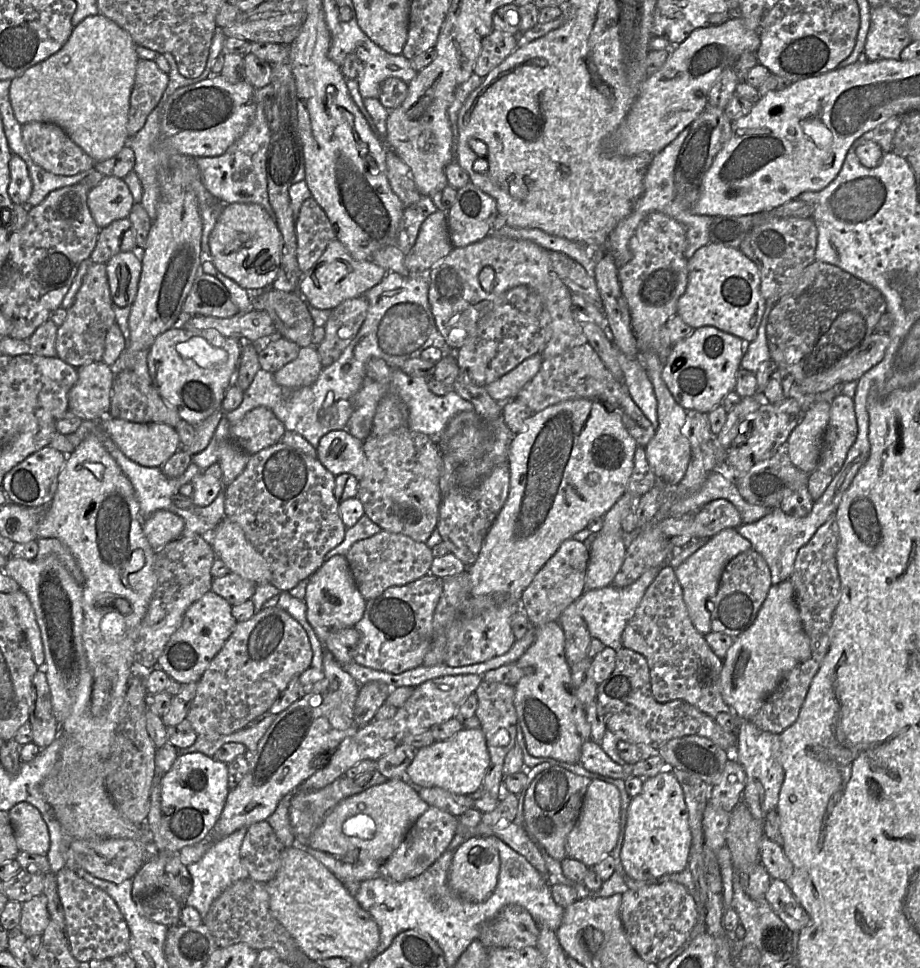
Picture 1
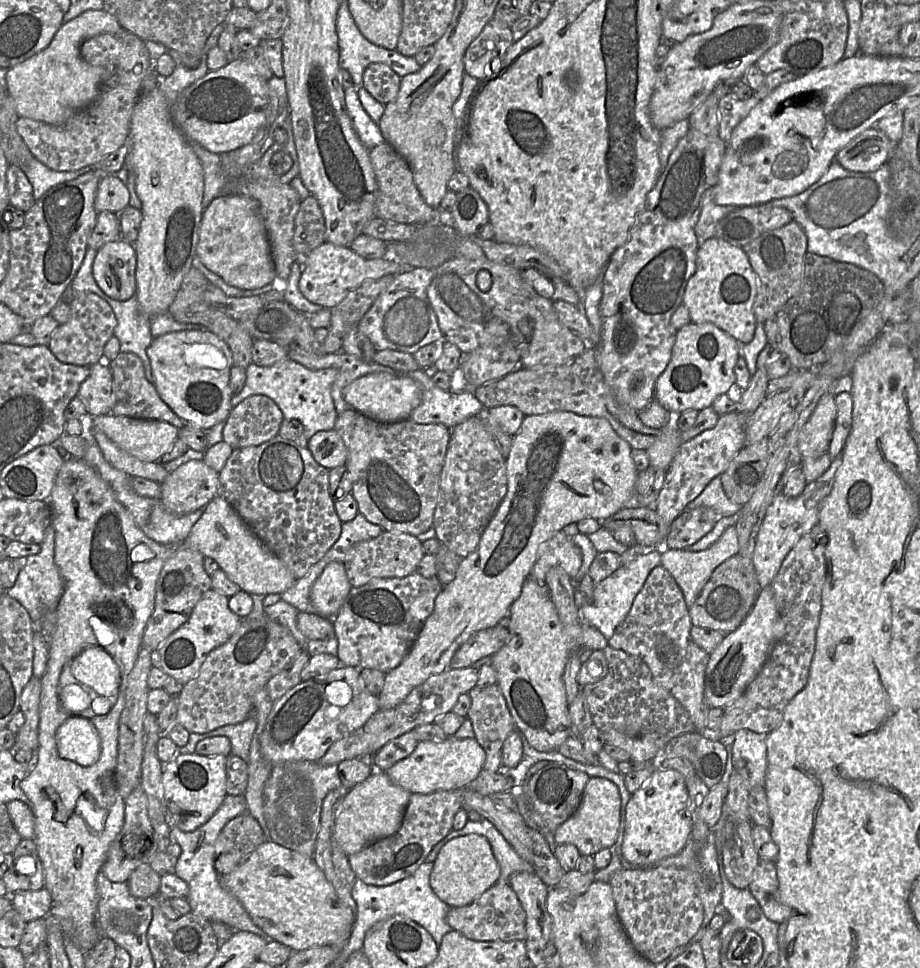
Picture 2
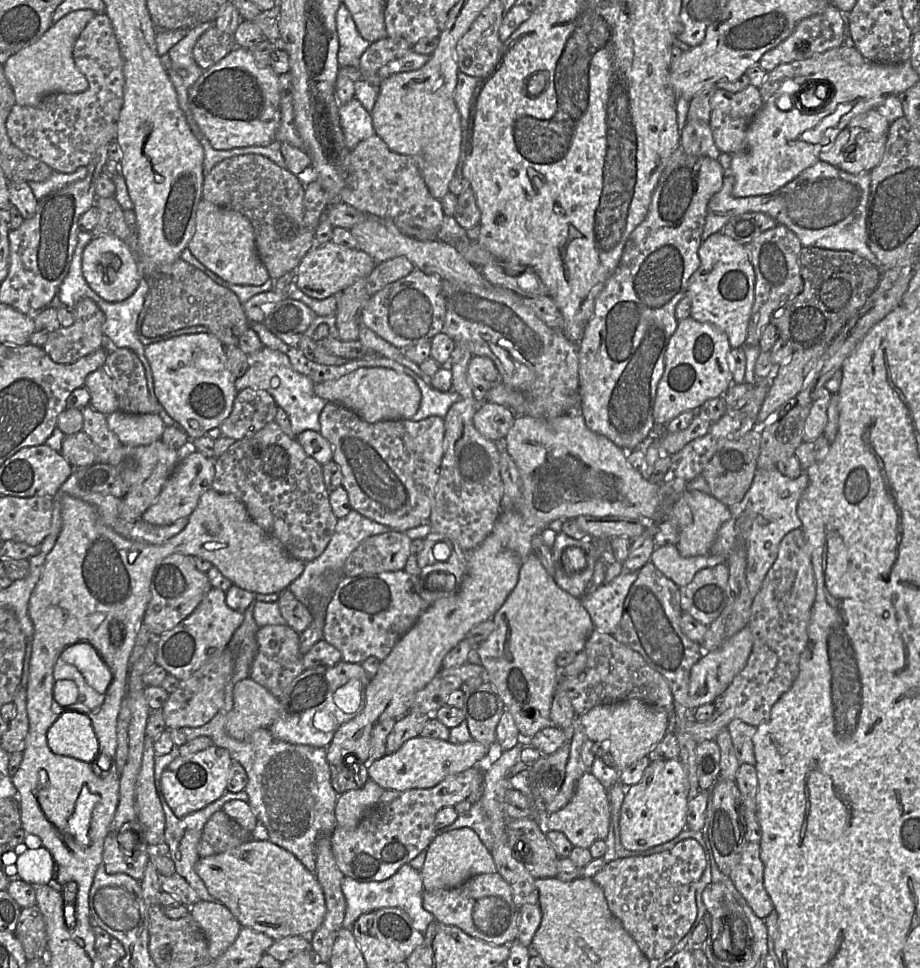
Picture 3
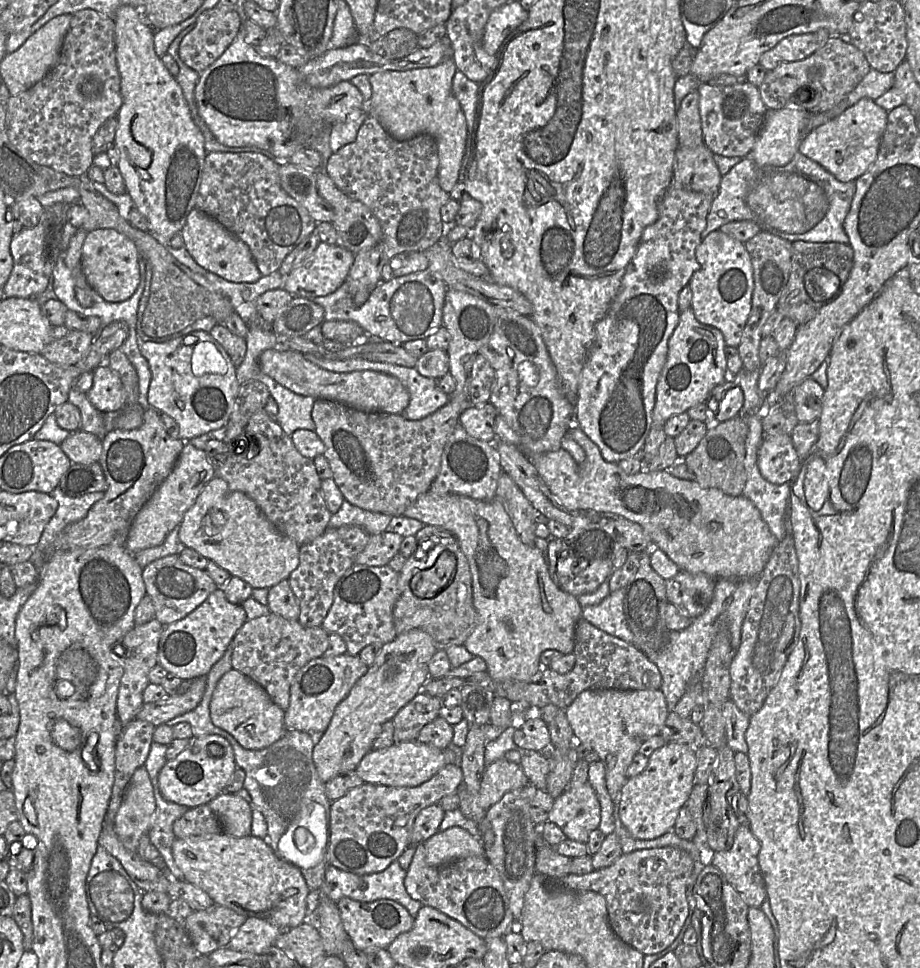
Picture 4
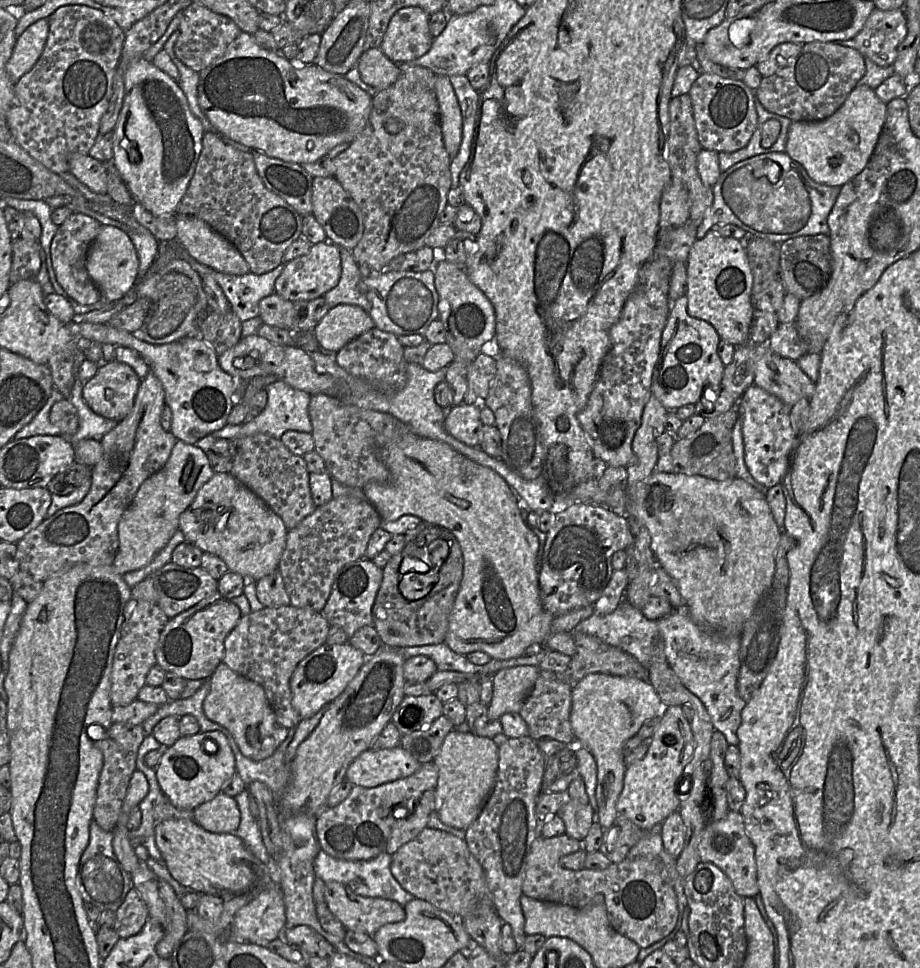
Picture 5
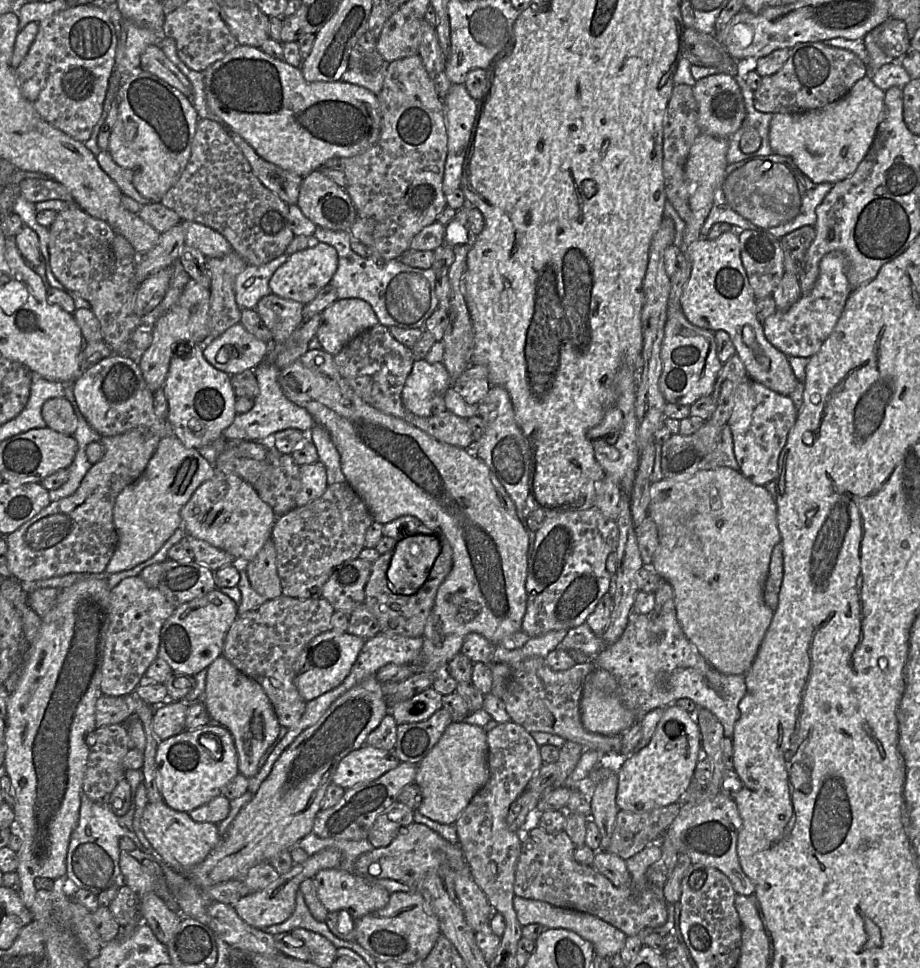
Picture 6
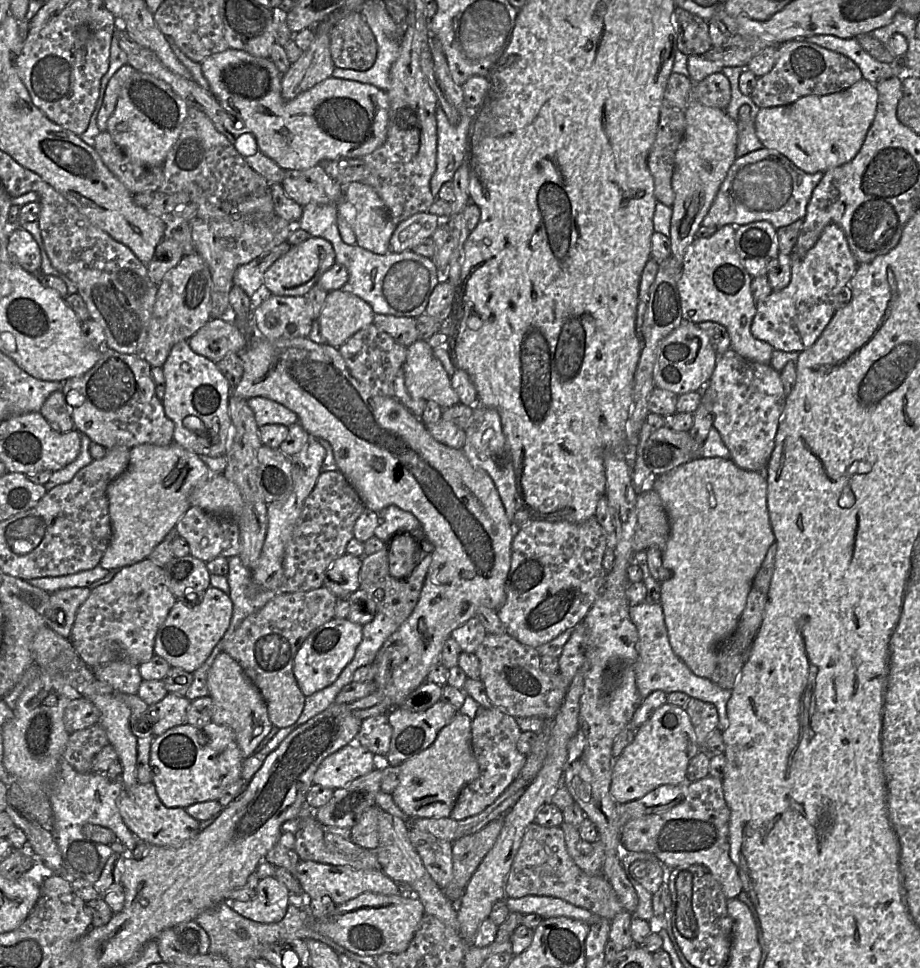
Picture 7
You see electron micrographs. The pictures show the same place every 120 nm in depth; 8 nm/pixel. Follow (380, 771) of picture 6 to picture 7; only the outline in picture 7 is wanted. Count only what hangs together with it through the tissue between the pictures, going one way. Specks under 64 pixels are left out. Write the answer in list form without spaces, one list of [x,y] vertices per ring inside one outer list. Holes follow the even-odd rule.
[[[350,743],[326,757],[313,776],[313,784],[333,790],[378,768],[382,758],[357,743]]]

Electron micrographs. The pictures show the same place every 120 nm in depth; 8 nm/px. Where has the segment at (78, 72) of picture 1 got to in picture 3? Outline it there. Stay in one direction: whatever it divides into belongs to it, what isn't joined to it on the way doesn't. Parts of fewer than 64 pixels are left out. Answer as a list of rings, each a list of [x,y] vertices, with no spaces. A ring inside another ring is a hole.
[[[90,9],[76,10],[55,22],[35,43],[12,54],[4,66],[16,104],[36,106],[52,93],[80,93],[88,88],[86,77],[78,70],[73,59],[74,44],[88,22],[97,13]]]

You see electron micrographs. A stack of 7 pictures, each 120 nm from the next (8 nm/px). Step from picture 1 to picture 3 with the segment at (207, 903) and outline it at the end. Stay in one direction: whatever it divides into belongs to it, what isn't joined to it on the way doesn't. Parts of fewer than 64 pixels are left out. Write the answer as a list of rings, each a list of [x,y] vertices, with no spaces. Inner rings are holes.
[[[174,746],[173,750],[170,751],[168,754],[165,755],[157,755],[155,757],[155,785],[156,790],[159,796],[159,799],[162,804],[163,812],[165,815],[165,831],[164,831],[164,842],[169,846],[169,854],[168,856],[172,859],[175,865],[175,871],[178,875],[183,877],[191,887],[193,887],[198,896],[200,901],[210,901],[210,902],[217,902],[213,896],[208,892],[207,887],[203,880],[196,872],[196,864],[200,859],[200,855],[198,852],[198,846],[201,840],[203,828],[206,822],[210,819],[210,817],[218,811],[222,811],[223,806],[226,802],[231,800],[242,800],[244,802],[249,801],[249,796],[245,790],[232,793],[232,792],[225,792],[218,800],[212,802],[207,807],[198,810],[194,813],[188,814],[182,818],[177,817],[172,810],[169,808],[163,794],[161,791],[160,780],[163,771],[165,768],[179,755],[179,747]]]

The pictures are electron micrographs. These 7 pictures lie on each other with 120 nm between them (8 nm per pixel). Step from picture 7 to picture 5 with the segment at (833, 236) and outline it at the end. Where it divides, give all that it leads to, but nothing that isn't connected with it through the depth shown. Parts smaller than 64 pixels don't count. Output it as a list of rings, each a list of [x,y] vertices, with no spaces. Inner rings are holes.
[[[779,323],[769,339],[769,347],[775,354],[794,361],[807,353],[806,345],[799,336],[795,323]]]

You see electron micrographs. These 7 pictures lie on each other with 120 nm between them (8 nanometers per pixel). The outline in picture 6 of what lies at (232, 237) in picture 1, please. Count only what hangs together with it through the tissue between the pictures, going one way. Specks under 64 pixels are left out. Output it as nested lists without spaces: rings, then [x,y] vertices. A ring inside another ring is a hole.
[[[182,221],[185,245],[193,247],[207,258],[218,258],[233,251],[231,244],[217,231],[191,221]]]

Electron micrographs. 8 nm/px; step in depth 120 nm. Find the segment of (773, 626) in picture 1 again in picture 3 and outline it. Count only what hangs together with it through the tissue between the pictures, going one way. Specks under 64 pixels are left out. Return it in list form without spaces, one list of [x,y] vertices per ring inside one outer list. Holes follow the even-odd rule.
[[[747,626],[726,640],[718,649],[704,652],[699,661],[692,667],[689,679],[689,706],[715,703],[727,690],[735,676],[746,666],[753,646],[753,636]]]

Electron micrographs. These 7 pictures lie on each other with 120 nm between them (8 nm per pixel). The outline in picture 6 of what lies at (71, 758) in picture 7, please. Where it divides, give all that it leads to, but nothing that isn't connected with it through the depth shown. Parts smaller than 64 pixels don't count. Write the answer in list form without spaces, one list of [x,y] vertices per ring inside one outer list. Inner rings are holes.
[[[111,724],[89,733],[86,736],[86,743],[90,753],[83,780],[83,792],[92,801],[107,801],[118,782],[125,778],[123,760],[129,750],[134,748],[133,742],[124,724]]]

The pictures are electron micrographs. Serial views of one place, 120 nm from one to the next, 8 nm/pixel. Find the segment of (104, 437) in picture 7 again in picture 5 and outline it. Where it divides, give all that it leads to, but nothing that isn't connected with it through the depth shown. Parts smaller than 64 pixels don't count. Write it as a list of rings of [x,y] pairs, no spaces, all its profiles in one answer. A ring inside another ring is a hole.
[[[117,360],[99,364],[96,374],[83,384],[82,396],[88,407],[96,414],[122,421],[131,411],[141,379],[128,365]]]

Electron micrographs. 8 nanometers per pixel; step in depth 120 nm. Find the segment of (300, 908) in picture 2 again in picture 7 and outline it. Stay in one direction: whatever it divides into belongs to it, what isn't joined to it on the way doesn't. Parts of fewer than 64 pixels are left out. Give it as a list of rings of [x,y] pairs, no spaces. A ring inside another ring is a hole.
[[[153,782],[138,783],[127,788],[118,801],[118,809],[127,827],[150,845],[178,848],[201,831],[200,821],[190,816],[184,808],[169,808],[164,805]]]

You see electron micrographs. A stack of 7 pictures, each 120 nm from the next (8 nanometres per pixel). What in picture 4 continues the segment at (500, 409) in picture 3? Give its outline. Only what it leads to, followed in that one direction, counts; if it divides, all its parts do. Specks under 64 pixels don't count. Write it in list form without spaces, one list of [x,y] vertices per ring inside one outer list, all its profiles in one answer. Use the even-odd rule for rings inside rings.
[[[486,402],[485,405],[472,405],[460,414],[459,424],[470,436],[495,443],[494,424],[498,415],[497,409],[489,402]]]

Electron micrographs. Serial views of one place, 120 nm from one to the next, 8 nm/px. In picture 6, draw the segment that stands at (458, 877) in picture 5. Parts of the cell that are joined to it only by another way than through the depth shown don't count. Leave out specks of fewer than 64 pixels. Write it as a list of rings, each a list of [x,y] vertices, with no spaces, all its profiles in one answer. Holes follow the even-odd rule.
[[[415,822],[401,828],[396,838],[388,846],[363,853],[354,864],[357,874],[365,878],[389,878],[407,885],[412,890],[420,890],[422,881],[429,875],[436,874],[444,884],[447,876],[457,876],[457,873],[466,868],[470,872],[459,844],[452,844],[426,825]],[[373,864],[381,867],[380,873],[376,876],[369,874],[369,867]]]

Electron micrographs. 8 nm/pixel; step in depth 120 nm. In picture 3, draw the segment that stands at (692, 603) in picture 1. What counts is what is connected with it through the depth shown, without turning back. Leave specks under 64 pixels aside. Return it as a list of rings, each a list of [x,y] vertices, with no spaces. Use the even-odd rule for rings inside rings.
[[[675,545],[657,546],[652,552],[650,562],[678,587],[688,585],[695,574],[705,568],[726,563],[721,555],[683,557]]]

